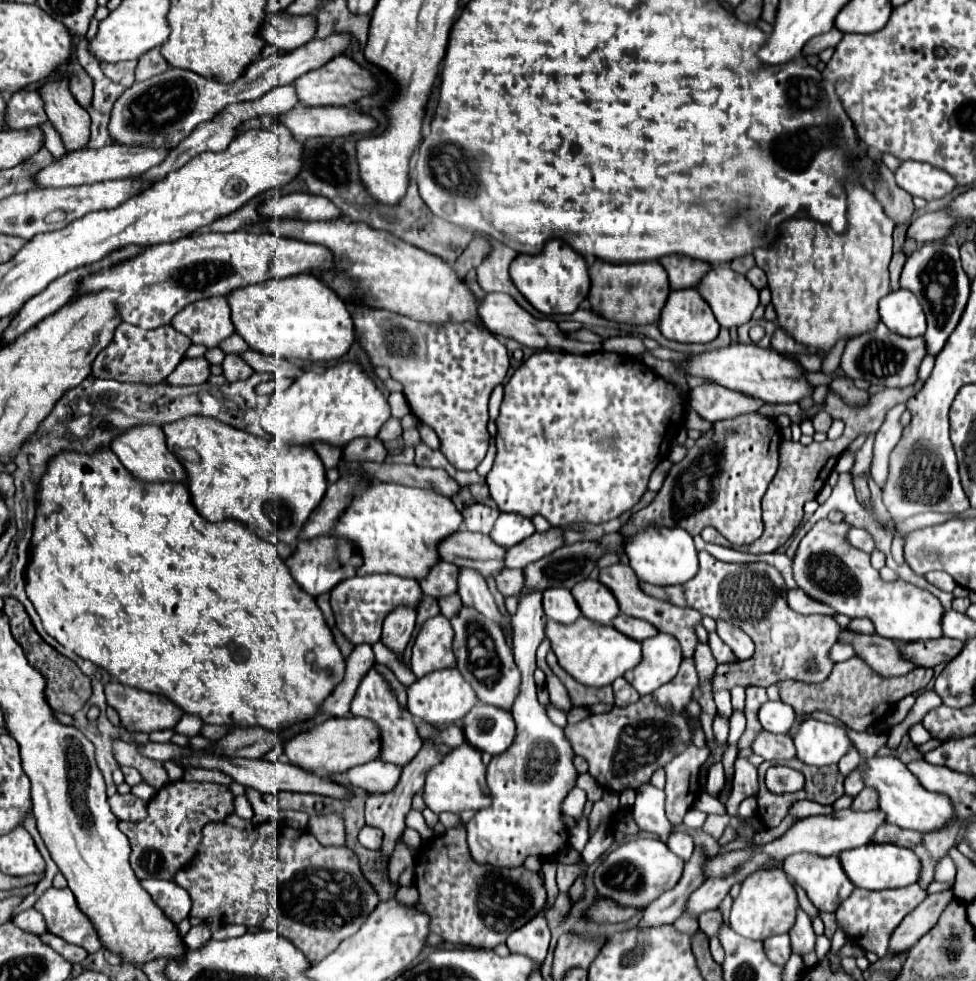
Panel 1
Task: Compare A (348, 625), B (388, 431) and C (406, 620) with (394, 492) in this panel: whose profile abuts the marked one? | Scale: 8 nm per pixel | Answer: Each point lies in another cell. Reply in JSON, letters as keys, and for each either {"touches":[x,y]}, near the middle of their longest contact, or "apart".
{"A":{"touches":[390,574]},"B":"apart","C":"apart"}

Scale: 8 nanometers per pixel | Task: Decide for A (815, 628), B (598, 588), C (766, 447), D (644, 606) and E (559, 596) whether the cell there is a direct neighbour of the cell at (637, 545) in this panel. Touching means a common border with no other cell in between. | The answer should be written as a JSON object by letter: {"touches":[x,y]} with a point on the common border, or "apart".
{"A":{"touches":[676,584]},"B":"apart","C":{"touches":[662,526]},"D":{"touches":[634,572]},"E":"apart"}

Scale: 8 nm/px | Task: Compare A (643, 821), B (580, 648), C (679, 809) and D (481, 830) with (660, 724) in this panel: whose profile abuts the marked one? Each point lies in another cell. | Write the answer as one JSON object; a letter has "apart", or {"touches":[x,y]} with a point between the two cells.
{"A":{"touches":[642,784]},"B":"apart","C":{"touches":[676,755]},"D":{"touches":[569,741]}}

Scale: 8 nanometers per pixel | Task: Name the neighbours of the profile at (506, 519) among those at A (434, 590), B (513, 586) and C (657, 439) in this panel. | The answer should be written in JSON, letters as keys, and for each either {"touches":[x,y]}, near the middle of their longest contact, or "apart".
{"A":"apart","B":"apart","C":{"touches":[516,512]}}

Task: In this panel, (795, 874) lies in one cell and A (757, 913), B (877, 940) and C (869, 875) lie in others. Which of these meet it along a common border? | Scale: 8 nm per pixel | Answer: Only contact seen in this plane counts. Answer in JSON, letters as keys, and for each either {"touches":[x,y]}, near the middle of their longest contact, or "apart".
{"A":{"touches":[786,875]},"B":{"touches":[844,899]},"C":{"touches":[844,872]}}

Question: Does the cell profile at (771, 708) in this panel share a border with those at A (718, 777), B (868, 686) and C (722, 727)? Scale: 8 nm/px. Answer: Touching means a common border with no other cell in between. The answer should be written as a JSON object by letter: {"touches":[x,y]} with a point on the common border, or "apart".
{"A":"apart","B":{"touches":[789,705]},"C":"apart"}

